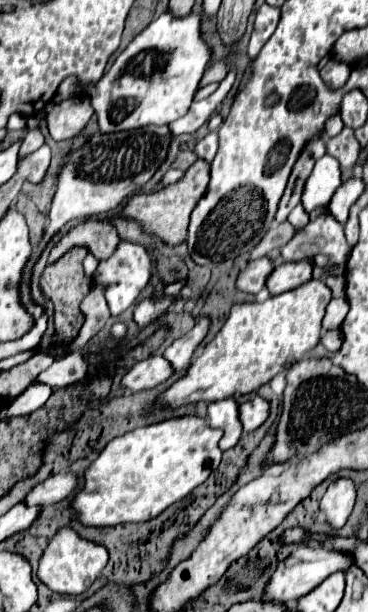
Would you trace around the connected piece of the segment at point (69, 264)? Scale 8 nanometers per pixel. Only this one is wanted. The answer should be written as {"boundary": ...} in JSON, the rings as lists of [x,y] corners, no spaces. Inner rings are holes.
{"boundary":[[[87,247],[69,249],[59,261],[51,263],[45,269],[43,279],[41,279],[43,293],[49,295],[53,299],[53,303],[55,303],[55,335],[59,335],[63,339],[63,343],[71,343],[77,337],[77,333],[79,333],[79,329],[81,329],[81,325],[85,321],[83,313],[79,311],[81,299],[91,291],[91,279],[85,277],[83,265],[81,265],[85,255],[87,255]]]}

